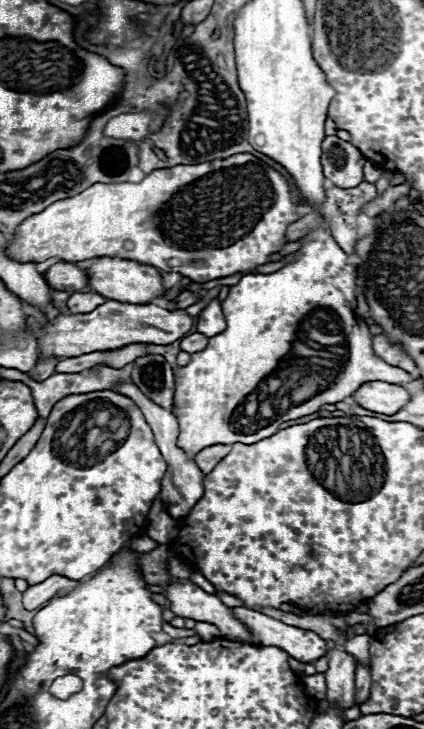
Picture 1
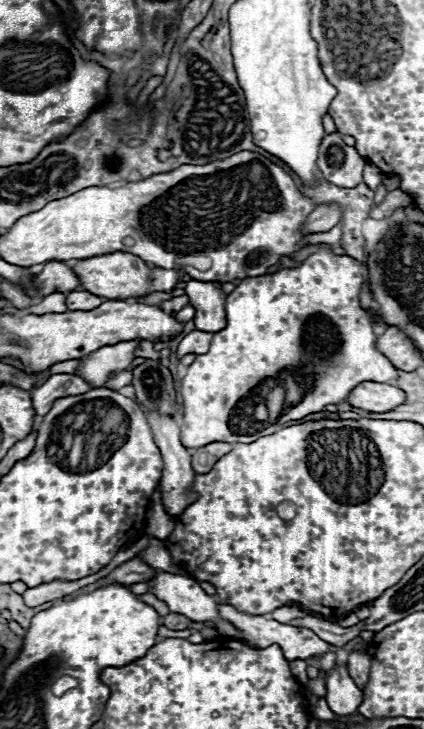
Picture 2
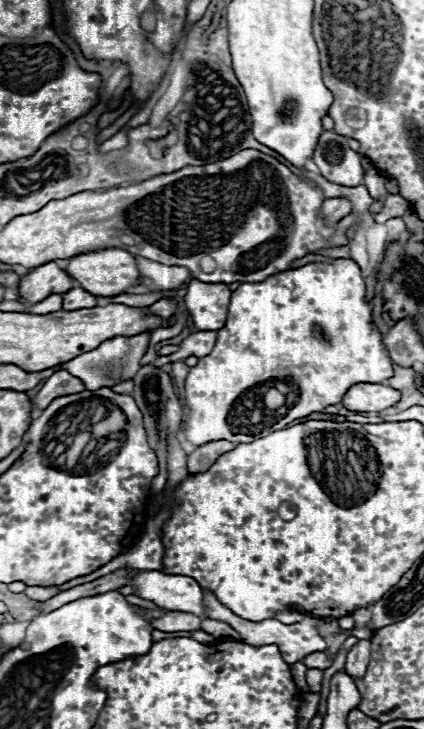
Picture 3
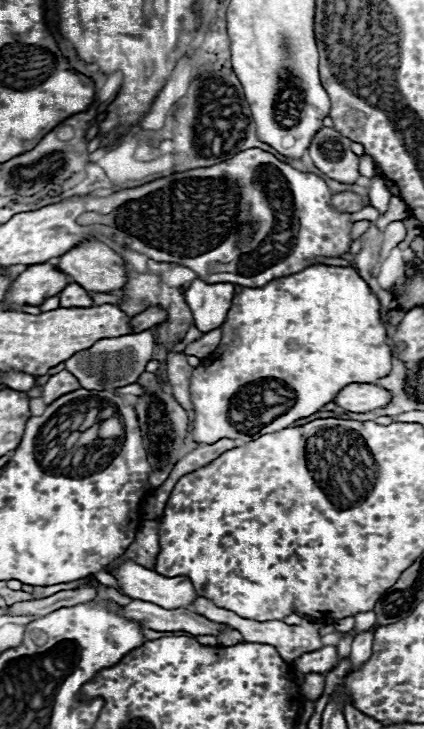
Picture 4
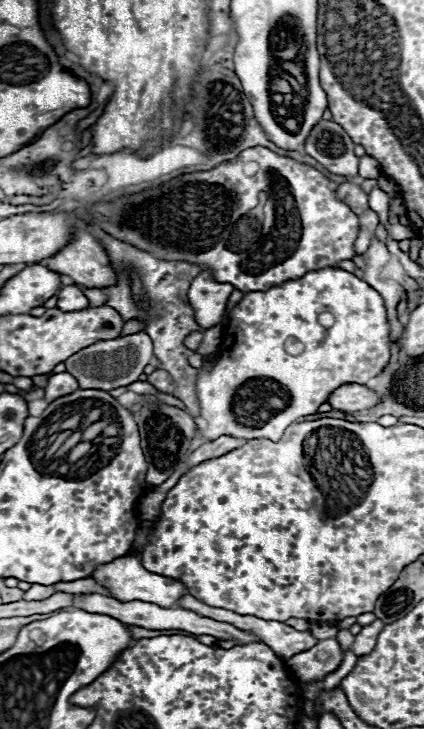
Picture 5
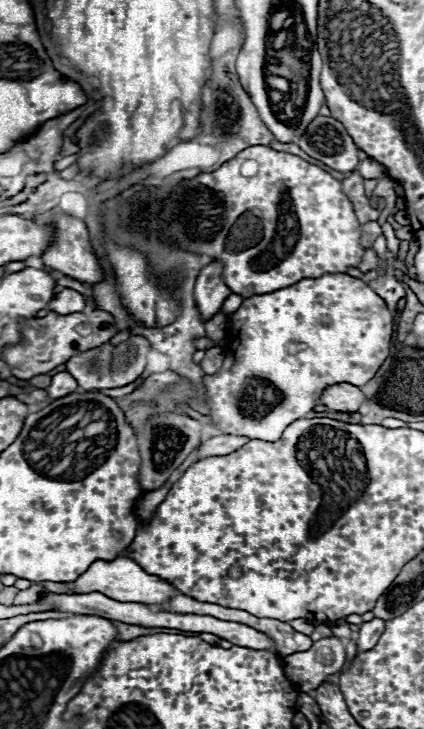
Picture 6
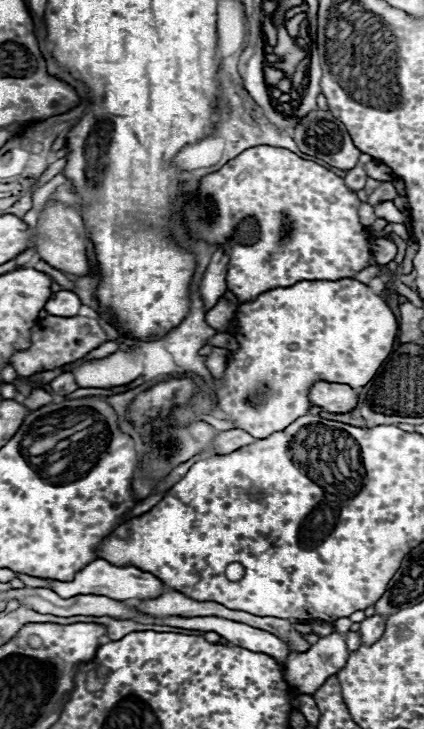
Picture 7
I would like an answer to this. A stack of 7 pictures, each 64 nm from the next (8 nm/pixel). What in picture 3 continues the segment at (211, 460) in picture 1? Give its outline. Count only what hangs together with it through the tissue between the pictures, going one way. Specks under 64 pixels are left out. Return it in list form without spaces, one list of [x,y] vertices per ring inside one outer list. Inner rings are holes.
[[[218,440],[218,442],[208,442],[200,448],[196,448],[192,454],[188,454],[186,468],[188,472],[206,472],[224,452],[232,450],[236,444],[228,440]]]

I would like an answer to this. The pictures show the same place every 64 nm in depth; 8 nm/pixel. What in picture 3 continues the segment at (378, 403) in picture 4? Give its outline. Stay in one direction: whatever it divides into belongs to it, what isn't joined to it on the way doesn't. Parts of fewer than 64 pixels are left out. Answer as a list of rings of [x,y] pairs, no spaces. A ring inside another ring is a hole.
[[[360,382],[348,388],[342,398],[342,406],[350,412],[380,412],[392,408],[400,400],[400,392],[382,384]]]

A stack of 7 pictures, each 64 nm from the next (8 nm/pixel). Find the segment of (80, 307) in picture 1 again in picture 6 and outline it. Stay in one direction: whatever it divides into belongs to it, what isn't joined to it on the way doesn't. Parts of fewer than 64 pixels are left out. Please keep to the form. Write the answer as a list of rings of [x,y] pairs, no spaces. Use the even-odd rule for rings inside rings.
[[[64,288],[62,292],[58,292],[50,304],[48,304],[48,310],[52,312],[60,312],[60,314],[72,314],[72,312],[82,312],[84,308],[84,296],[76,290],[70,290],[70,288]]]

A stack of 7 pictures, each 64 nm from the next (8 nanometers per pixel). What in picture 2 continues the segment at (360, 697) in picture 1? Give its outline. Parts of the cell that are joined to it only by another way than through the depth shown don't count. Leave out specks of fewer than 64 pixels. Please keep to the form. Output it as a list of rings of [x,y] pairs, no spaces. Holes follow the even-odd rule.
[[[366,648],[350,652],[346,666],[348,666],[348,672],[354,678],[354,682],[362,688],[368,682],[368,670],[370,670],[370,656],[368,656]]]

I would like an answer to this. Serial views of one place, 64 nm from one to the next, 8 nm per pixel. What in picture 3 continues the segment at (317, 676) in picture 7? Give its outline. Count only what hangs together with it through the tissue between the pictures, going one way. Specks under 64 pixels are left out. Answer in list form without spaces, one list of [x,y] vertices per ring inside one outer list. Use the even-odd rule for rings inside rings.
[[[314,652],[314,654],[308,654],[304,660],[306,668],[318,668],[318,670],[326,670],[332,666],[332,658],[328,656],[328,652]]]

